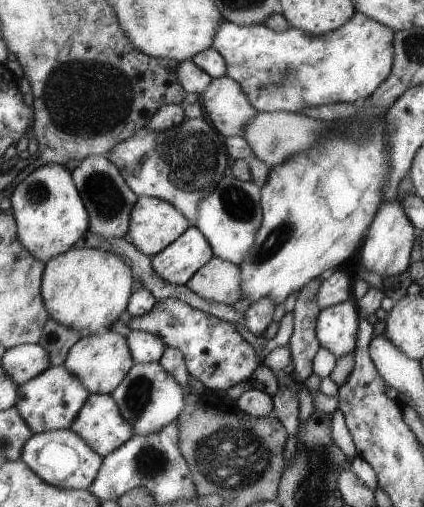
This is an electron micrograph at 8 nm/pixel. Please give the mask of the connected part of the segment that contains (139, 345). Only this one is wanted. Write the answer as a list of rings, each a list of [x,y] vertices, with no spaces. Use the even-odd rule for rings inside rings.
[[[130,330],[125,338],[134,364],[159,362],[165,353],[165,342],[161,336],[142,330]]]

